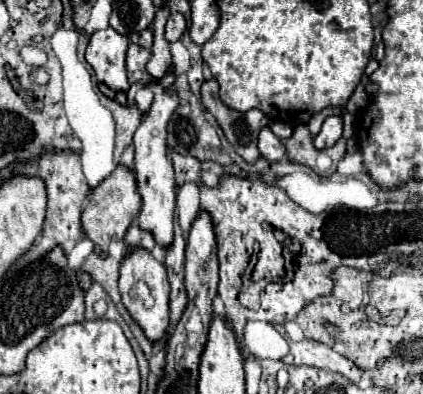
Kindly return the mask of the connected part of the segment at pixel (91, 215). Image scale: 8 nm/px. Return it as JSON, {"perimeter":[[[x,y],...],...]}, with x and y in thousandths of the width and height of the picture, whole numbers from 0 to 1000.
{"perimeter":[[[281,419],[229,480],[210,490],[210,505],[191,541],[191,576],[201,602],[210,602],[220,622],[239,637],[239,652],[253,652],[262,612],[286,612],[296,602],[296,586],[324,551],[329,530],[333,530],[333,495],[319,470],[319,444],[310,439],[310,429],[291,419]]]}

